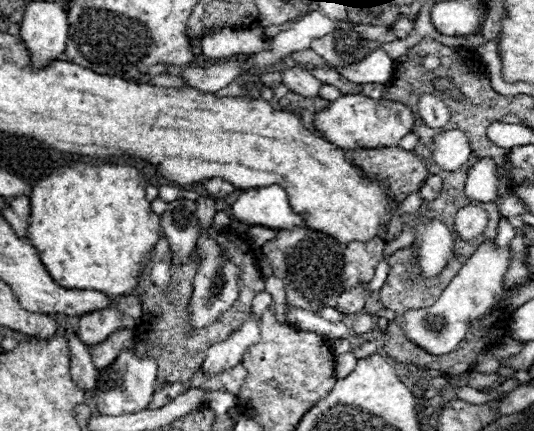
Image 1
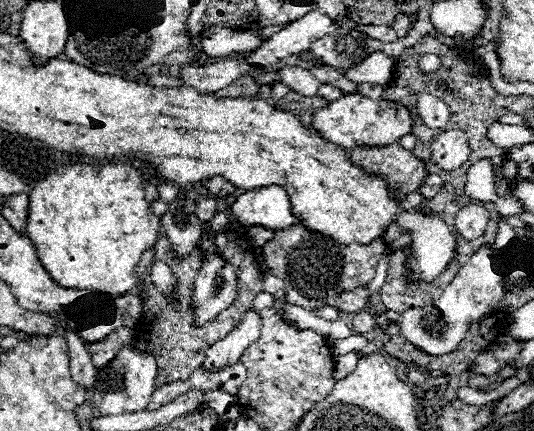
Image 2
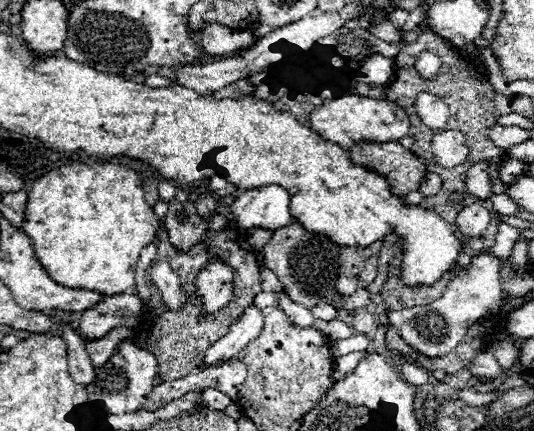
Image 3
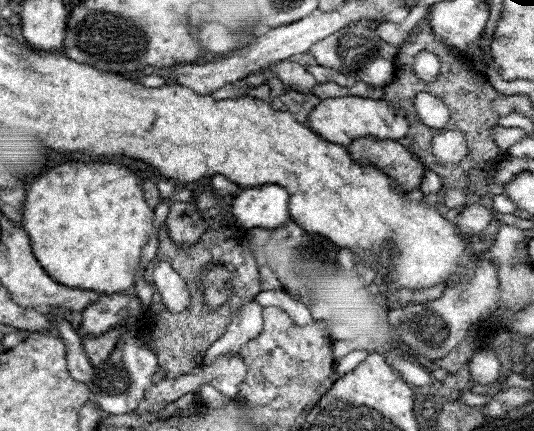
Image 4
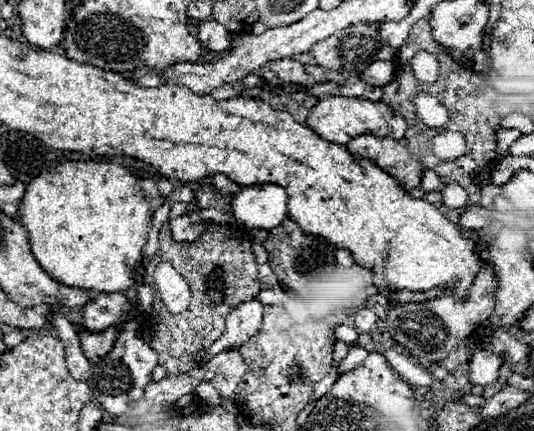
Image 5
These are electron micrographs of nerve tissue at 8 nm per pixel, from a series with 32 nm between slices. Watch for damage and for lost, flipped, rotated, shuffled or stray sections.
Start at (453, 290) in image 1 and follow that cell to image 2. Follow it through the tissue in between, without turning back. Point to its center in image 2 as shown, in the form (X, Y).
(478, 289)

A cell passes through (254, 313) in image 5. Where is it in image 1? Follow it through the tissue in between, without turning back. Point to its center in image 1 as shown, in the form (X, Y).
(222, 356)

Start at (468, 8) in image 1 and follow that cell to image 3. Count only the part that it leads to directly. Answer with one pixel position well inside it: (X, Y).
(460, 20)

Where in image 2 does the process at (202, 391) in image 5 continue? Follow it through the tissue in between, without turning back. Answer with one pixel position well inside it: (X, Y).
(220, 401)

